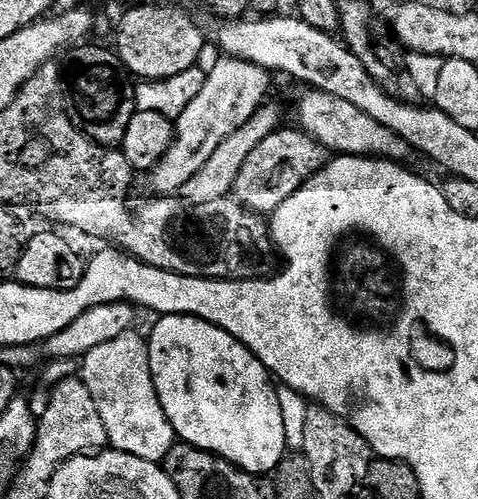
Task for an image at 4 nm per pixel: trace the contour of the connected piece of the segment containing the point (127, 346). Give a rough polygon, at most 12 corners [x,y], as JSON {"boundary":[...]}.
{"boundary":[[136,329],[79,377],[109,446],[161,464],[175,435]]}

